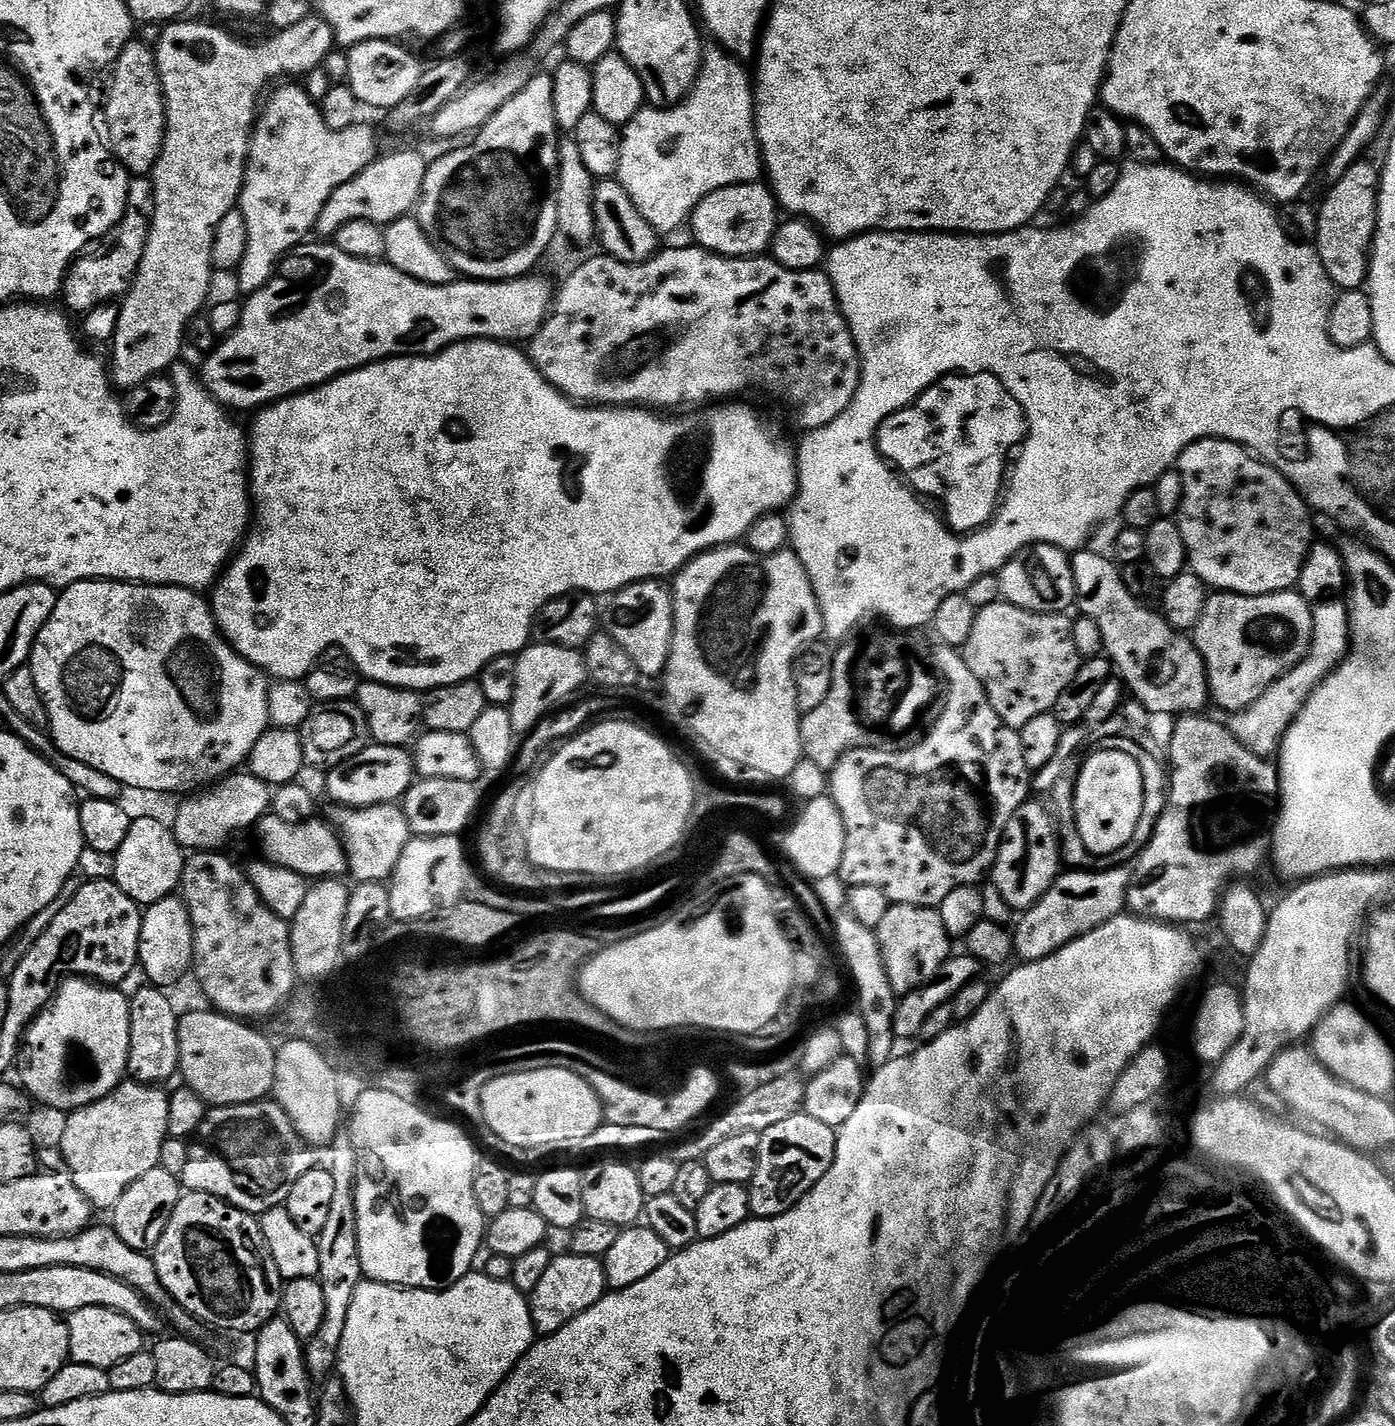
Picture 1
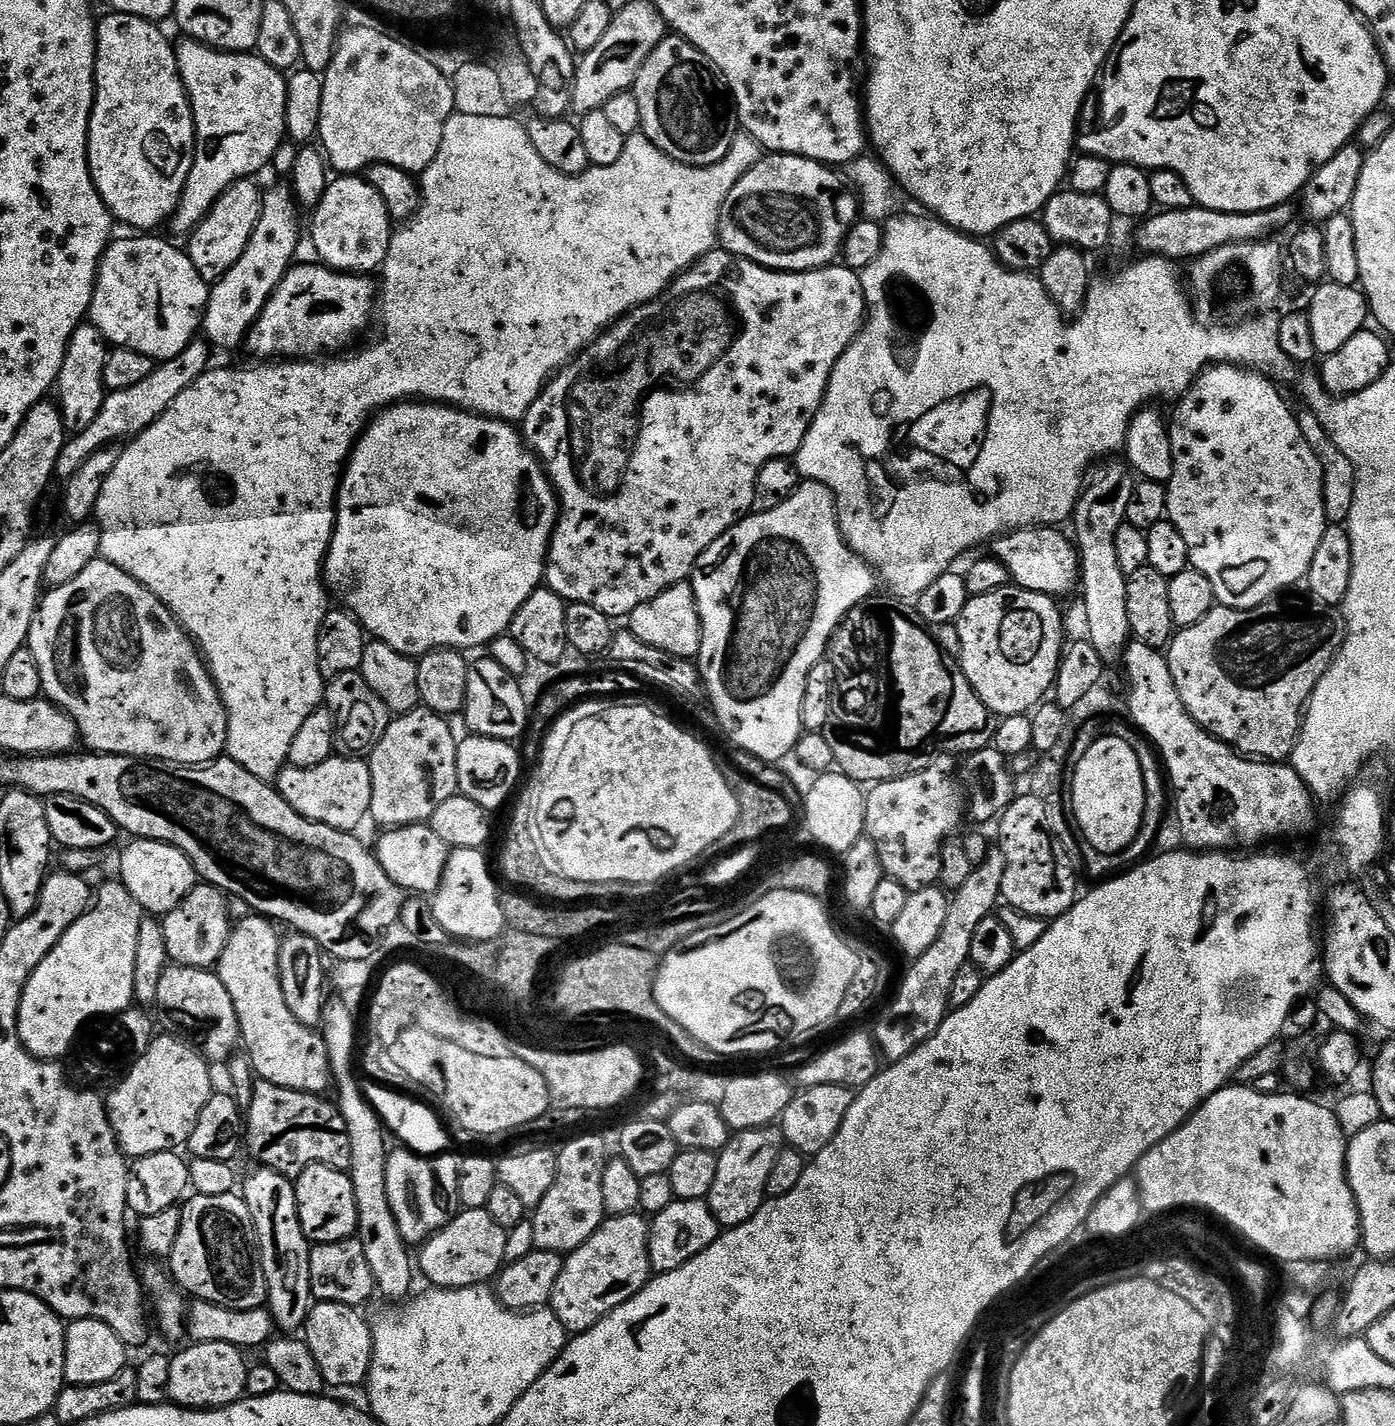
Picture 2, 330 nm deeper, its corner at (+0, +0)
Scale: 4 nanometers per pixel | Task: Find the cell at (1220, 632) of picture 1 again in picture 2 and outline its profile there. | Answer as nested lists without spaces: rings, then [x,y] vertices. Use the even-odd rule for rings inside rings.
[[[1287,596],[1267,600],[1265,604],[1259,604],[1257,608],[1214,606],[1210,610],[1210,614],[1206,614],[1206,618],[1202,618],[1202,622],[1194,622],[1194,626],[1179,629],[1166,648],[1168,677],[1172,679],[1178,694],[1182,698],[1184,709],[1192,715],[1194,722],[1200,725],[1205,732],[1227,744],[1228,747],[1236,749],[1240,755],[1265,762],[1284,762],[1291,757],[1292,747],[1296,742],[1296,733],[1300,730],[1302,713],[1308,703],[1308,698],[1317,681],[1320,680],[1322,673],[1331,666],[1332,659],[1340,651],[1342,643],[1342,624],[1335,611],[1329,610],[1324,605],[1317,604],[1308,598],[1299,600],[1296,596]]]

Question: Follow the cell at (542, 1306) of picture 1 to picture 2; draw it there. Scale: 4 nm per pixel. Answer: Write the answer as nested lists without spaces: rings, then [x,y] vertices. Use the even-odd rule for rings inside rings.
[[[640,1214],[608,1216],[600,1229],[586,1243],[578,1250],[567,1253],[562,1274],[558,1274],[558,1282],[554,1282],[550,1301],[551,1310],[558,1318],[558,1322],[562,1322],[565,1333],[575,1334],[590,1330],[590,1326],[594,1326],[606,1314],[610,1314],[610,1310],[622,1306],[622,1302],[634,1298],[638,1290],[648,1285],[653,1275],[648,1258],[648,1225],[649,1221]]]

